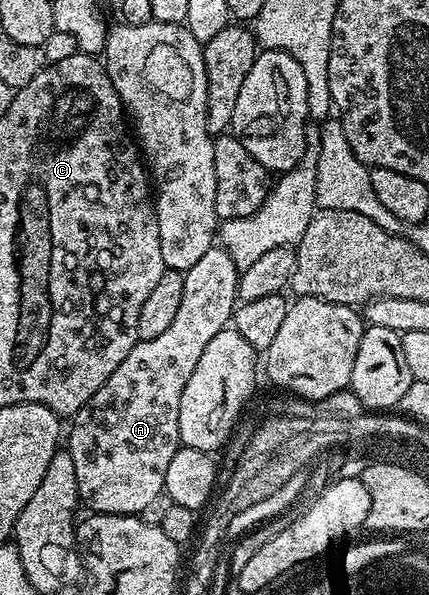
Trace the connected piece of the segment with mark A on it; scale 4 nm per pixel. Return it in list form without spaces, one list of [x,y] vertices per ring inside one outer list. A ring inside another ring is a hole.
[[[215,244],[203,252],[202,258],[184,271],[184,276],[183,300],[172,324],[160,336],[155,336],[155,340],[138,340],[131,352],[127,352],[127,360],[123,360],[123,364],[119,364],[119,368],[107,376],[99,392],[87,400],[78,414],[72,415],[73,427],[67,430],[67,453],[71,460],[75,460],[77,497],[84,505],[86,502],[90,506],[90,511],[141,516],[157,497],[162,497],[167,464],[171,464],[171,456],[175,456],[175,452],[182,447],[179,436],[179,396],[183,396],[183,388],[187,388],[187,380],[191,380],[191,372],[195,372],[195,364],[199,364],[203,348],[211,344],[211,336],[230,325],[233,311],[239,305],[239,271],[221,244]]]

